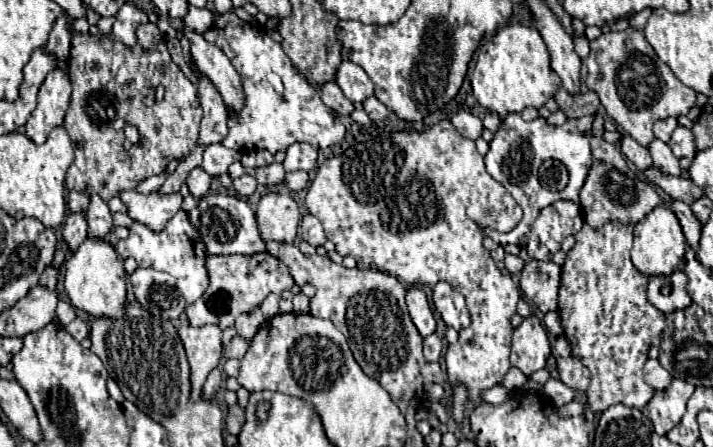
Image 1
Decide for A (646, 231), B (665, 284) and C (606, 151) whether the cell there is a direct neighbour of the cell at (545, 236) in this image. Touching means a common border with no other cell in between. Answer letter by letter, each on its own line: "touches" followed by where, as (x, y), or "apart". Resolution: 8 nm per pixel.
A: apart
B: apart
C: touches (581, 212)

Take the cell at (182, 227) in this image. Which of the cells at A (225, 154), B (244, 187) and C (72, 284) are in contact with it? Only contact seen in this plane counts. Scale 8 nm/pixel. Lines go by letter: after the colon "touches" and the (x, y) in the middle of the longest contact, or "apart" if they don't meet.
A: apart
B: apart
C: touches (116, 252)

